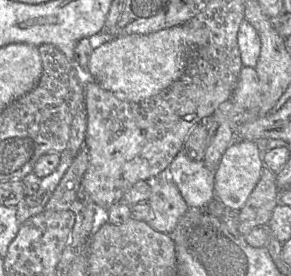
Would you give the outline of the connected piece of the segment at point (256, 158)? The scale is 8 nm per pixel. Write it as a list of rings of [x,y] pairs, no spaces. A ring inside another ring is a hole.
[[[234,140],[215,169],[215,198],[226,208],[239,211],[256,186],[263,155],[255,141]]]

